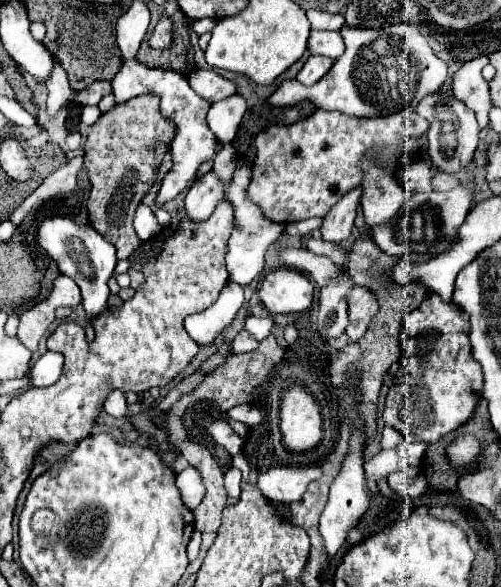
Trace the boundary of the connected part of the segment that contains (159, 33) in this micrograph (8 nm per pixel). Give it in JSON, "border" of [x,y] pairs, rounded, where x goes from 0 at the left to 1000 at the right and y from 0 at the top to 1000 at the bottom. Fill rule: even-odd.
{"border":[[[321,29],[321,36],[313,39],[297,73],[305,83],[329,83],[333,73],[341,73],[341,32],[337,29]]]}

